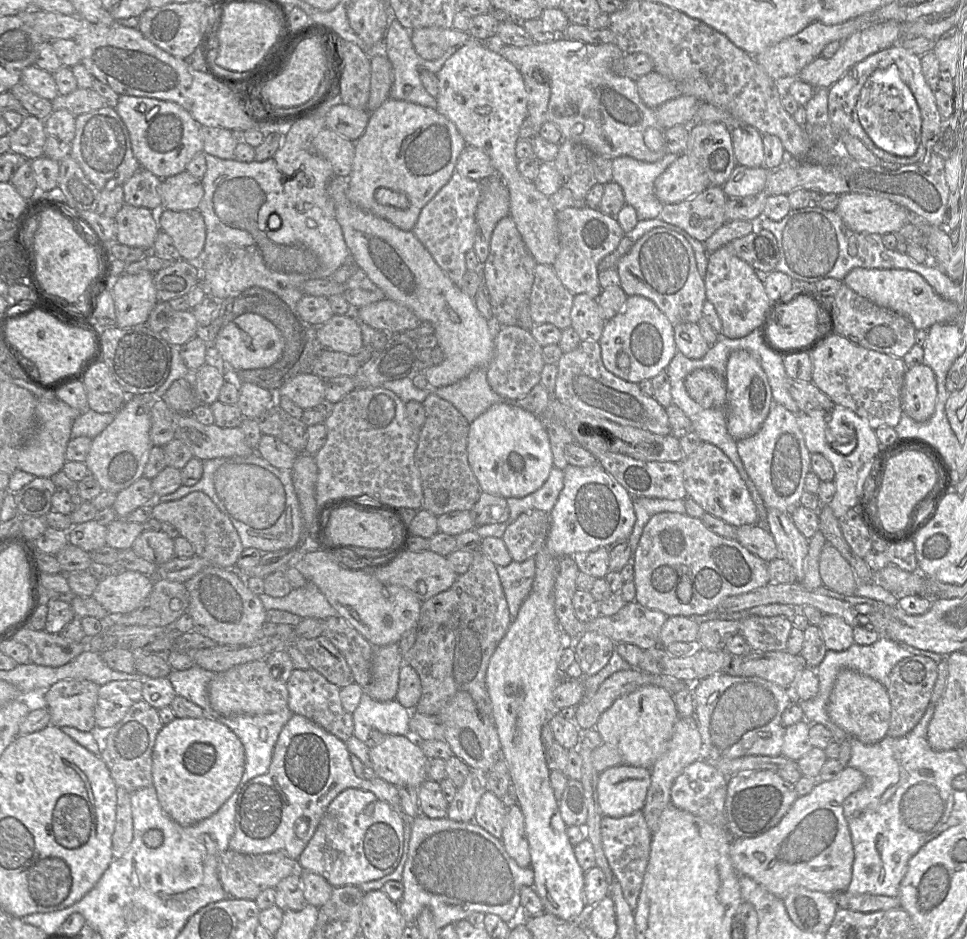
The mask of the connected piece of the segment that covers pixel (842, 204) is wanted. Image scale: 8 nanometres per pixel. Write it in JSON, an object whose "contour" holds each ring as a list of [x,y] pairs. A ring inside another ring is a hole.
{"contour":[[[844,193],[835,212],[857,233],[897,233],[909,222],[909,212],[893,201],[867,194]]]}

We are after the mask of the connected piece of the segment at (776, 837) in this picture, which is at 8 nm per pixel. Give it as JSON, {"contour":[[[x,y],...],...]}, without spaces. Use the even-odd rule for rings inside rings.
{"contour":[[[846,766],[831,781],[816,781],[813,790],[808,795],[798,797],[776,826],[752,841],[734,843],[731,867],[735,874],[761,885],[781,900],[796,888],[805,888],[829,895],[845,892],[852,878],[854,850],[843,812],[843,802],[848,796],[861,789],[865,783],[864,774],[849,766]]]}

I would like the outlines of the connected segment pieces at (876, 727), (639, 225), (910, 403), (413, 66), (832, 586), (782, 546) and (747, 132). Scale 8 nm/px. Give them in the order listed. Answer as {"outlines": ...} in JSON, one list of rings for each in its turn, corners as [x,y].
{"outlines":[[[[845,669],[837,676],[827,712],[830,719],[849,736],[864,744],[875,744],[887,736],[891,718],[891,697],[885,685],[869,676]]],[[[666,153],[661,159],[652,163],[646,163],[643,161],[625,157],[614,158],[607,162],[606,182],[612,184],[617,189],[620,196],[621,204],[632,207],[636,213],[637,219],[639,220],[631,230],[626,233],[620,234],[621,238],[627,244],[632,244],[639,238],[641,238],[645,233],[654,228],[665,228],[667,230],[676,232],[687,241],[691,249],[693,263],[695,265],[695,269],[699,279],[701,279],[702,285],[702,277],[705,272],[706,259],[708,255],[703,246],[703,242],[690,237],[681,228],[663,222],[662,220],[657,218],[663,208],[663,203],[661,203],[655,195],[654,182],[658,178],[658,176],[661,175],[666,170],[666,168],[678,157],[679,155],[677,154]]],[[[926,364],[908,369],[902,383],[903,415],[916,422],[932,417],[939,400],[939,385],[934,371]]],[[[392,17],[382,40],[382,51],[388,57],[393,68],[393,82],[389,95],[391,99],[403,100],[431,109],[436,109],[436,98],[430,96],[424,89],[421,83],[420,73],[422,70],[427,70],[436,75],[443,67],[444,63],[460,48],[460,46],[449,48],[438,59],[432,61],[424,60],[416,53],[414,49],[410,38],[411,31],[412,30],[402,27],[400,23],[394,19],[394,17]]],[[[828,542],[820,554],[819,575],[822,586],[845,596],[854,595],[860,583],[850,564]]],[[[767,508],[766,515],[769,533],[773,537],[778,549],[778,558],[782,558],[792,567],[797,579],[795,583],[801,583],[804,578],[804,560],[808,554],[808,540],[795,527],[791,515],[775,508]]],[[[736,124],[731,128],[735,160],[738,165],[757,168],[763,166],[763,135],[753,126]]]]}

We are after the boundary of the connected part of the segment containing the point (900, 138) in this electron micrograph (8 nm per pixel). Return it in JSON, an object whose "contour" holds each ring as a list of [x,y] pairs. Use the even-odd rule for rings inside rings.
{"contour":[[[896,65],[873,72],[865,81],[857,101],[857,115],[864,131],[875,146],[898,157],[911,157],[922,139],[922,120],[919,107],[904,111],[908,87],[900,78]]]}

